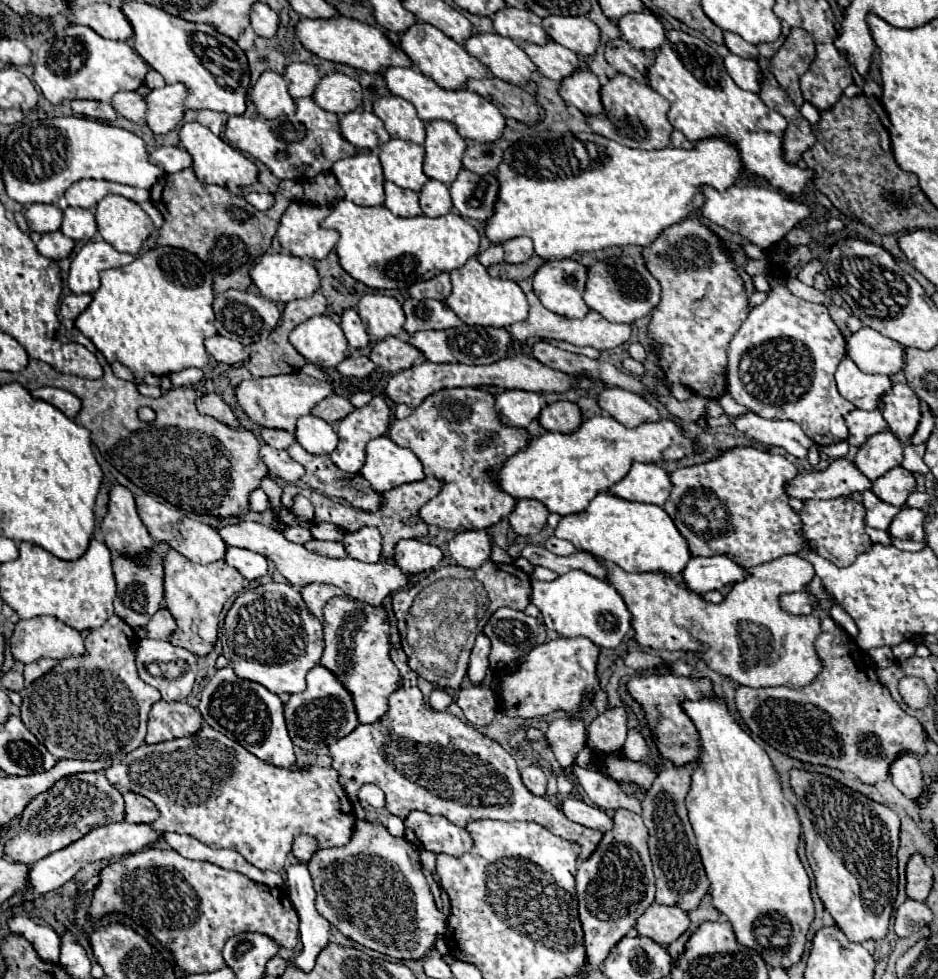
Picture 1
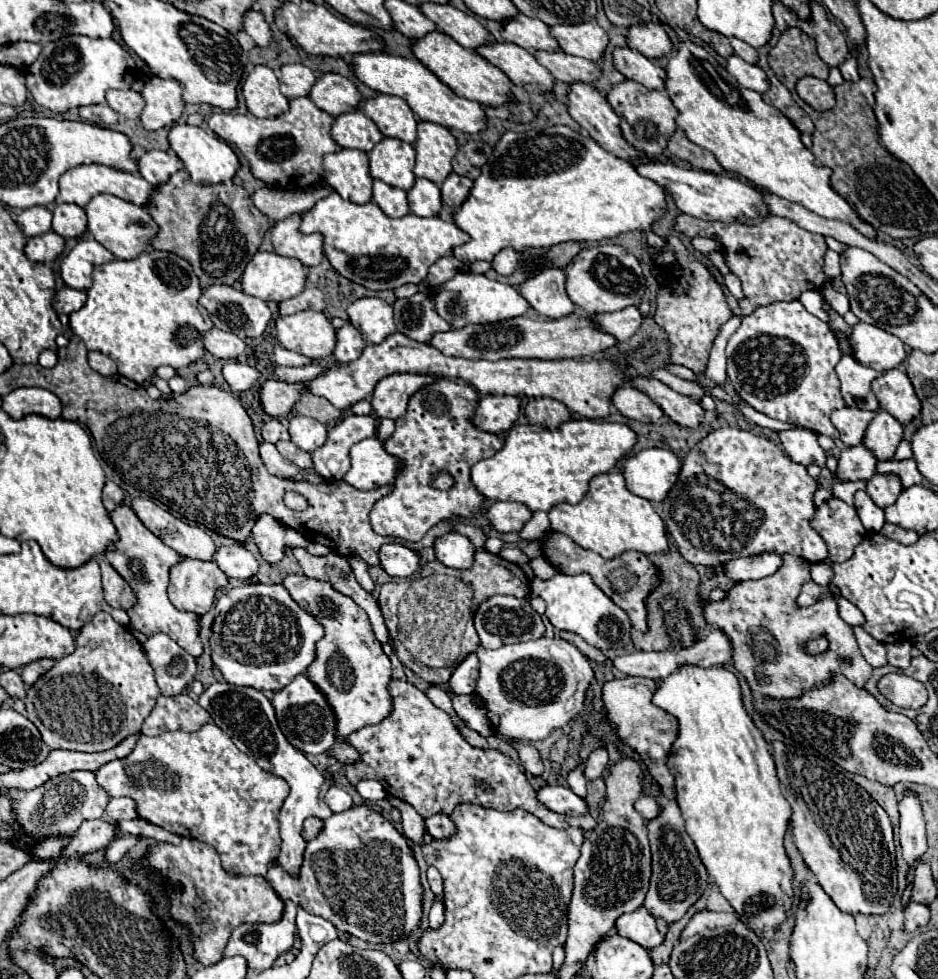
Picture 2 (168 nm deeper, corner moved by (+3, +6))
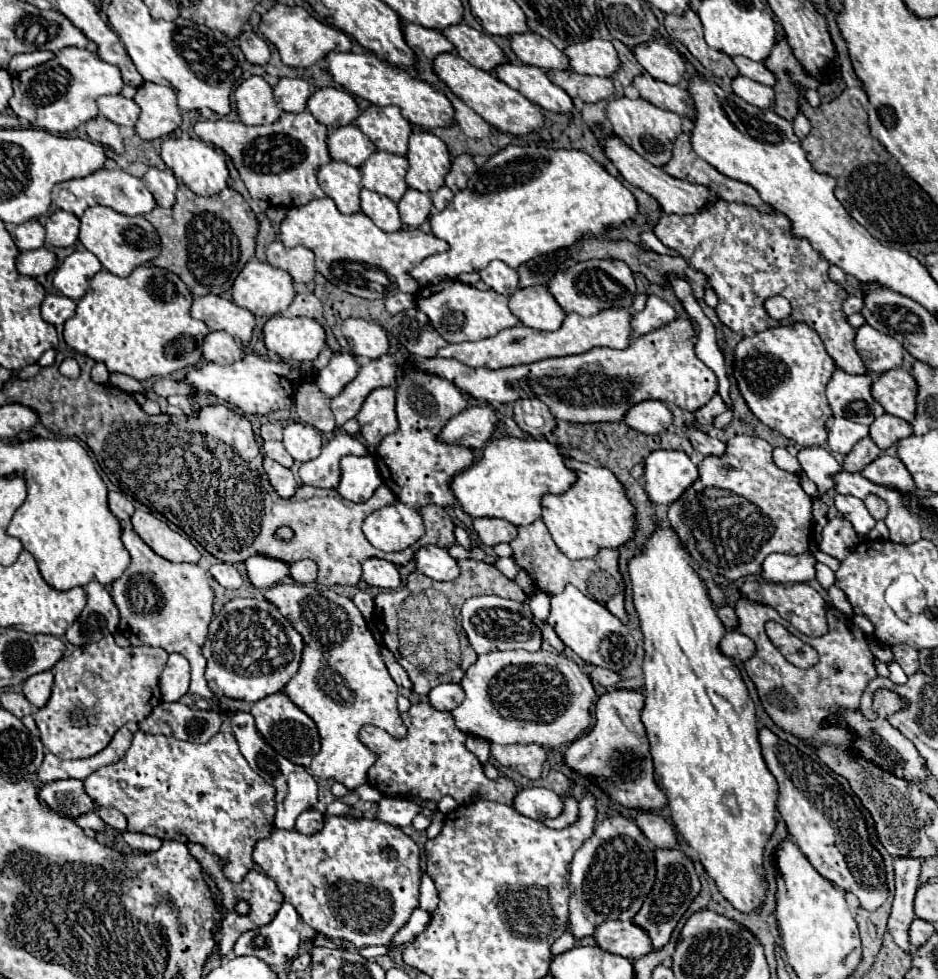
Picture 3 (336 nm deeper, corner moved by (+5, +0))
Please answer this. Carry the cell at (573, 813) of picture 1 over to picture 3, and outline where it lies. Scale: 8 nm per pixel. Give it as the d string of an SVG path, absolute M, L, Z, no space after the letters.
M529 787L515 795L513 809L531 819L547 819L557 817L563 811L563 801L551 789Z

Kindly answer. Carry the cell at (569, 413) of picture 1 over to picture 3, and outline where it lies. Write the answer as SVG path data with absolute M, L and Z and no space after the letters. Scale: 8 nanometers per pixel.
M519 399L513 403L513 421L529 435L549 435L555 429L555 417L539 399Z

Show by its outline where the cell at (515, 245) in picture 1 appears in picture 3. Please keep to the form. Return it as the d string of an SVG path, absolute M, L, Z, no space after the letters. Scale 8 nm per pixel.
M491 261L487 265L487 269L479 271L481 279L497 293L503 295L513 295L519 289L519 279L517 279L517 271L511 269L509 265L505 265L503 261Z

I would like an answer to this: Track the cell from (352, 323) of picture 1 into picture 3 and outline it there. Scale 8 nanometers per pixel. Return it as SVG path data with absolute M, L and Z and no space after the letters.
M335 353L331 357L329 365L317 373L315 383L319 385L319 389L323 391L325 397L333 399L345 389L345 385L349 381L353 381L357 377L357 371L359 371L359 365L355 361L355 355Z

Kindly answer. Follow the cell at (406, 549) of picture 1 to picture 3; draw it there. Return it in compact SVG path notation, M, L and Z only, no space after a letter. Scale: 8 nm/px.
M367 559L363 561L363 577L367 585L379 589L397 589L401 585L399 571L393 563L385 559Z

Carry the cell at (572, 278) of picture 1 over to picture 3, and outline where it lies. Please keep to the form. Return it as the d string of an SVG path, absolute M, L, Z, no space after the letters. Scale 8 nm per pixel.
M545 285L517 289L509 297L509 309L523 325L539 331L555 331L565 319L563 309Z

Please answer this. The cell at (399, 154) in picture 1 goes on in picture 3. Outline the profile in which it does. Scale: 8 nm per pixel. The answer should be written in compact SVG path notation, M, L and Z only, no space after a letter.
M377 151L361 167L361 175L363 175L361 187L385 195L391 201L399 203L399 199L407 191L407 183L405 183L407 167L409 167L407 157Z

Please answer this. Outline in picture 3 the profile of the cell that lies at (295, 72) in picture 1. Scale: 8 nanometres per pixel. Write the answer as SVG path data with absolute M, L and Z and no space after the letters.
M281 79L275 89L275 99L279 103L279 109L287 113L301 113L307 107L307 99L311 97L309 83L305 79Z

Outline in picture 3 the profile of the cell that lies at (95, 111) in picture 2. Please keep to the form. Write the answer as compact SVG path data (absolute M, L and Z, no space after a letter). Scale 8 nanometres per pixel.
M95 117L91 121L85 123L87 135L93 143L111 147L117 155L123 155L123 137L119 133L119 127L111 121L107 121L105 117Z

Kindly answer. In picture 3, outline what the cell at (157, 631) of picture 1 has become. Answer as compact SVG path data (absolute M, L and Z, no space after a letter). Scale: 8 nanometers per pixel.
M133 529L123 531L123 543L131 553L131 565L111 585L111 597L119 609L117 631L125 635L131 645L163 647L167 653L181 653L191 663L189 693L209 699L211 705L219 705L223 713L231 713L225 703L215 699L203 677L205 657L201 655L201 645L207 637L207 625L213 617L215 601L207 573L195 563L171 563L159 557L141 541L141 537Z

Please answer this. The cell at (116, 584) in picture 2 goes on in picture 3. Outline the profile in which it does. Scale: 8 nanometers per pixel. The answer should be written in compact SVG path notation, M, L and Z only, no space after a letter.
M91 581L85 587L85 595L87 595L87 605L83 613L63 635L63 639L75 647L101 641L103 629L107 629L109 633L115 633L119 623L119 611L109 591L103 585L99 585L97 581Z

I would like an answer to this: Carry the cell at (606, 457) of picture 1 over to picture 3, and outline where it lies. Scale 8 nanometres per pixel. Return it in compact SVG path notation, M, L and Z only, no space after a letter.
M503 437L489 441L483 455L469 469L453 477L451 491L469 517L497 517L515 527L523 527L541 517L541 497L545 493L561 495L573 481L575 473L565 467L557 445L535 439L523 441Z

